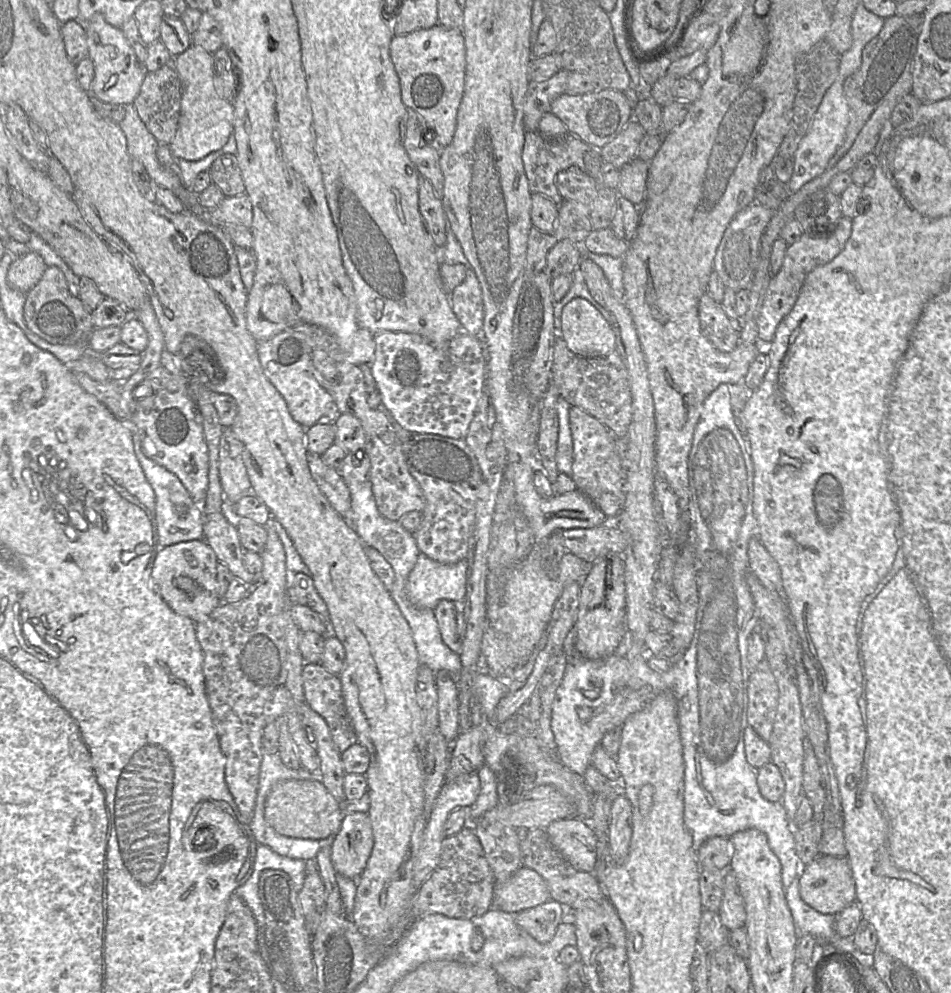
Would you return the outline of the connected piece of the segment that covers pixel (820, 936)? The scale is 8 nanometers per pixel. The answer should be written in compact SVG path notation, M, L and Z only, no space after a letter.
M794 879L785 891L797 938L811 935L818 941L813 950L812 967L818 961L822 949L836 949L848 953L855 961L864 964L864 954L856 947L853 938L840 937L835 931L835 915L819 913L801 899L799 879Z

